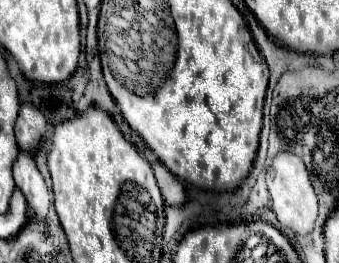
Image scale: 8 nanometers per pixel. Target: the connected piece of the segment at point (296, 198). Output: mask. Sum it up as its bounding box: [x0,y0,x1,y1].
[265,151,317,235]

